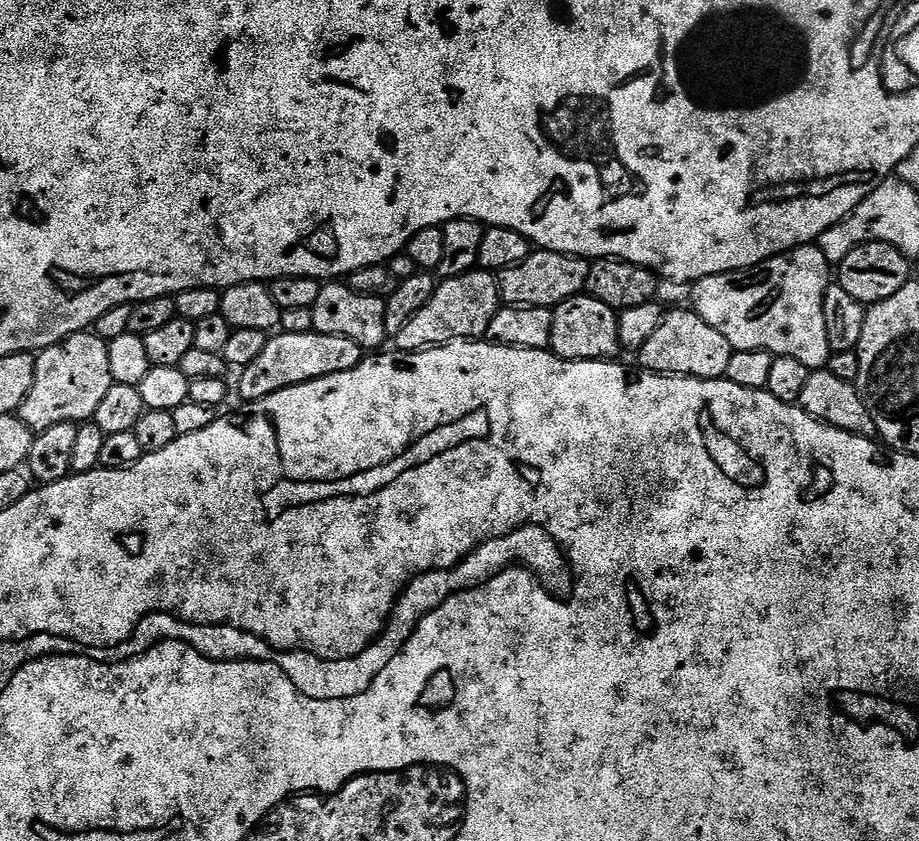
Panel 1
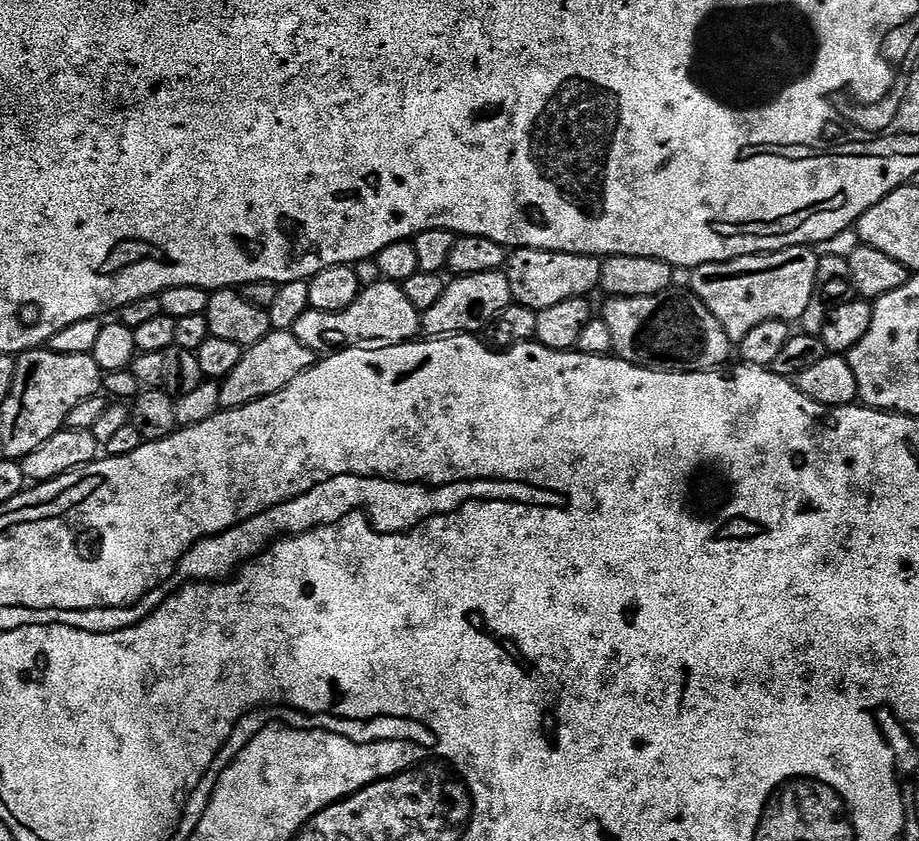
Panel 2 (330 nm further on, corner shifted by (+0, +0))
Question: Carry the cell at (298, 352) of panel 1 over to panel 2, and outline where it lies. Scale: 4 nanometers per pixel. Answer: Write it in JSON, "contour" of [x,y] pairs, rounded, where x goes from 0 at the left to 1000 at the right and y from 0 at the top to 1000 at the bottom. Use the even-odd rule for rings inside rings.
{"contour":[[[317,392],[293,395],[289,402],[285,402],[267,417],[259,435],[255,435],[252,444],[239,457],[240,486],[262,485],[294,468],[303,468],[303,464],[316,459],[320,449],[337,440],[345,428],[345,420],[329,411],[329,407],[324,407],[324,402]]]}

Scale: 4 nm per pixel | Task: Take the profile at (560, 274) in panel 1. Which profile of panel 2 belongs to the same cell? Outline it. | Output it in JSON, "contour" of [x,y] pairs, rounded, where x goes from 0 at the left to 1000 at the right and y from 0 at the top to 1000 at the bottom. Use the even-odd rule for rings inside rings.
{"contour":[[[589,295],[560,296],[551,309],[557,356],[560,360],[589,371],[594,369],[594,364],[616,359],[616,354],[643,353],[643,347],[647,348],[653,341],[653,315],[650,306],[638,302],[600,300]]]}

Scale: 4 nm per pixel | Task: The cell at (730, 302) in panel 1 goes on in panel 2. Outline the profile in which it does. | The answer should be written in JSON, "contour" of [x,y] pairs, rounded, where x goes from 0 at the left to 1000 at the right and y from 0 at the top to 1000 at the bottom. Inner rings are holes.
{"contour":[[[869,290],[863,295],[852,295],[845,300],[829,300],[825,304],[808,304],[802,309],[791,309],[785,314],[765,314],[752,320],[753,351],[761,354],[786,383],[786,392],[790,392],[793,404],[803,407],[825,388],[825,383],[838,383],[839,380],[869,382],[871,375],[881,364],[881,354],[888,344],[888,327],[890,326],[890,312],[892,306],[888,303],[887,294]]]}

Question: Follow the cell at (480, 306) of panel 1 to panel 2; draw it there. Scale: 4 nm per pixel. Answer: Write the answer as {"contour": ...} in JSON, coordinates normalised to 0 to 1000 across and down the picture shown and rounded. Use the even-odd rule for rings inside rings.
{"contour":[[[552,322],[511,326],[489,332],[481,345],[481,354],[457,377],[457,392],[466,402],[486,402],[502,397],[522,397],[546,369],[559,360]]]}

